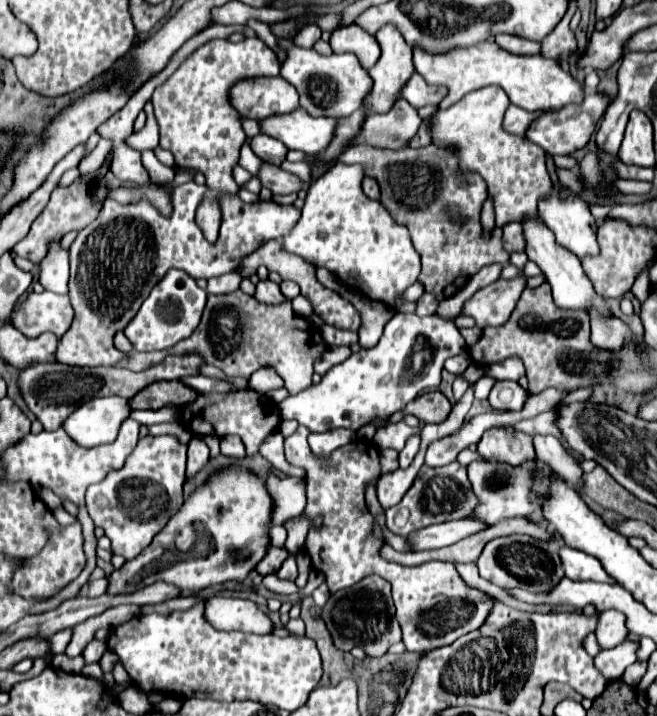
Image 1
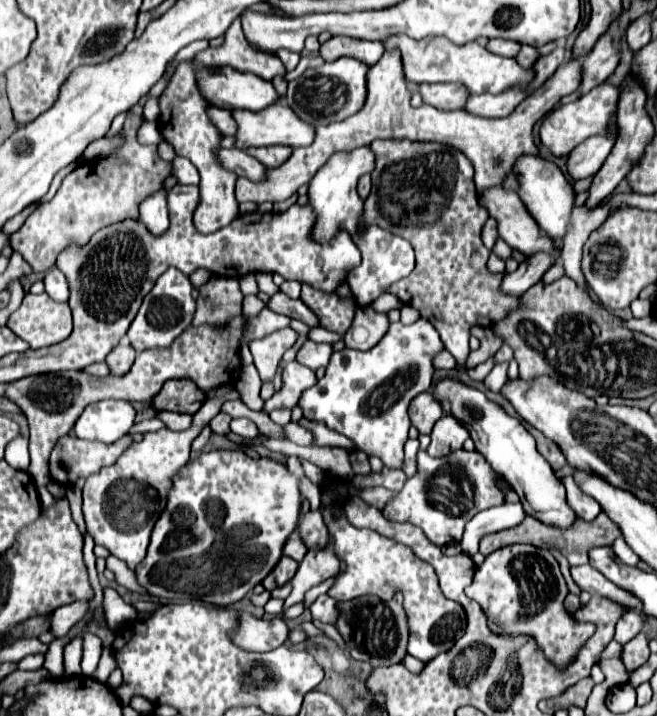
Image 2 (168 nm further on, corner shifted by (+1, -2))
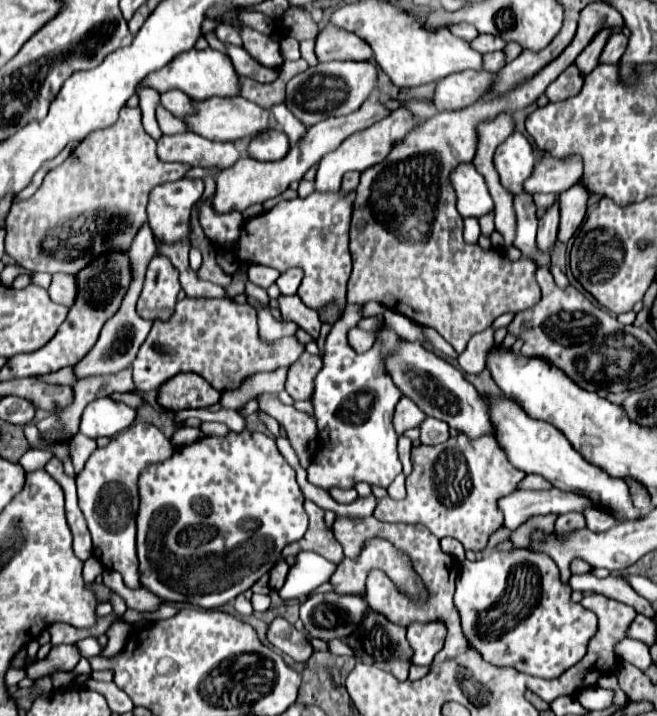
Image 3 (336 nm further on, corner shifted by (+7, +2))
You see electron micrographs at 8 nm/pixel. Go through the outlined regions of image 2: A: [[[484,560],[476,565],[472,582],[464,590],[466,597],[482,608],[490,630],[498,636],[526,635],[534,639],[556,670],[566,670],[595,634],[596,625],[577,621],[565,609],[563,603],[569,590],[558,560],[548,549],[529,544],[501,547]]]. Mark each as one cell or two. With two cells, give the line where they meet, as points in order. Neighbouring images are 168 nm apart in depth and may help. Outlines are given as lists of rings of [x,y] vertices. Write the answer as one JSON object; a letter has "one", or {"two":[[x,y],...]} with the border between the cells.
{"A":"one"}

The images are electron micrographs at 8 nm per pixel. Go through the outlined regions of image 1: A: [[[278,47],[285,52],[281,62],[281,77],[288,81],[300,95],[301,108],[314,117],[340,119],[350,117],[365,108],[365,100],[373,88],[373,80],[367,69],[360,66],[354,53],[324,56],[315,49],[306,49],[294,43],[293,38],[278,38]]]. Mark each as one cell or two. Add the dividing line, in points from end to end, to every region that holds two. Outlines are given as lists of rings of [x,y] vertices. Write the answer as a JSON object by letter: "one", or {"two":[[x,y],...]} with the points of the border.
{"A":"one"}

